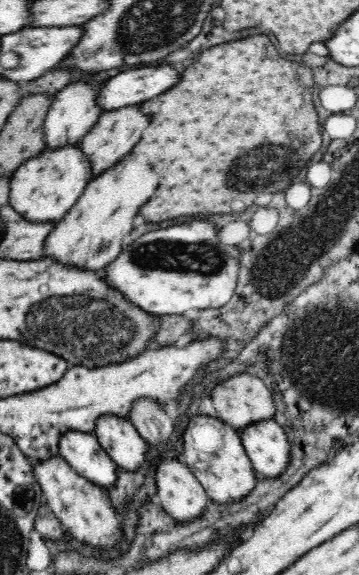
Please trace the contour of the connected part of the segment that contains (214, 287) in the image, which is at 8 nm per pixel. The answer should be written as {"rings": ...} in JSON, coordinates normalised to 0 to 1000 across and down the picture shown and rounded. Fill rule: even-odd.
{"rings":[[[535,386],[474,393],[457,400],[412,403],[351,424],[306,459],[287,468],[287,483],[298,483],[301,499],[340,510],[362,527],[396,541],[451,551],[454,548],[507,548],[521,539],[607,537],[641,527],[657,511],[666,489],[669,437],[657,426],[613,426],[607,398],[585,386]]]}

